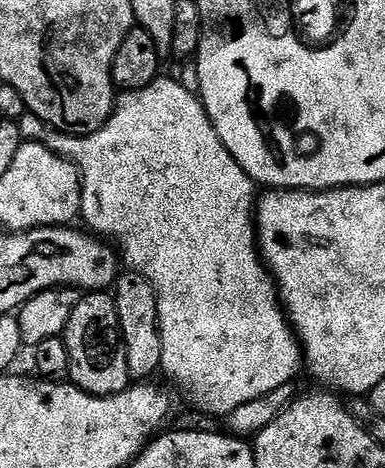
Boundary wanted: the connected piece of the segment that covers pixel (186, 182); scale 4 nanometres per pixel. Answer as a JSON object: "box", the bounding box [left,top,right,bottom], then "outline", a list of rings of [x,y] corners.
{"box":[18,75,303,415],"outline":[[[161,75],[147,87],[122,92],[116,98],[113,113],[107,119],[107,123],[94,133],[84,135],[60,133],[58,129],[51,128],[43,119],[39,119],[37,115],[28,111],[20,117],[18,125],[24,140],[43,143],[48,149],[76,165],[81,173],[80,220],[86,221],[84,224],[96,236],[112,242],[120,260],[124,264],[126,261],[129,264],[126,266],[132,267],[136,272],[144,273],[145,278],[151,283],[157,296],[159,339],[163,347],[160,372],[166,373],[203,412],[228,415],[231,411],[235,411],[235,407],[239,407],[243,403],[251,403],[251,399],[260,399],[262,395],[271,395],[271,391],[290,384],[294,380],[292,377],[296,375],[297,368],[302,368],[303,350],[281,304],[277,282],[273,280],[273,274],[269,272],[259,252],[255,224],[255,202],[259,197],[258,186],[249,178],[247,171],[243,171],[243,167],[239,167],[239,163],[235,163],[231,151],[227,151],[227,147],[223,147],[223,139],[219,139],[219,135],[207,115],[204,103],[200,96],[192,88],[190,89]]]}

